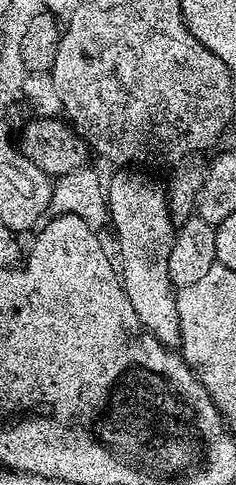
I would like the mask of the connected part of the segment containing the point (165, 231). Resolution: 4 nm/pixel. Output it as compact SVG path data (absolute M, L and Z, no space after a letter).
M120 168L115 171L116 175L106 186L106 201L108 204L108 217L110 226L116 229L116 242L120 245L120 262L118 258L118 273L120 281L124 283L124 291L134 304L134 312L138 312L138 320L146 330L152 334L160 343L169 348L181 345L180 338L180 316L178 304L176 303L177 291L170 280L170 250L176 239L177 227L174 225L172 208L168 200L165 187L159 186L152 178L147 178L147 173L133 172L128 168Z

